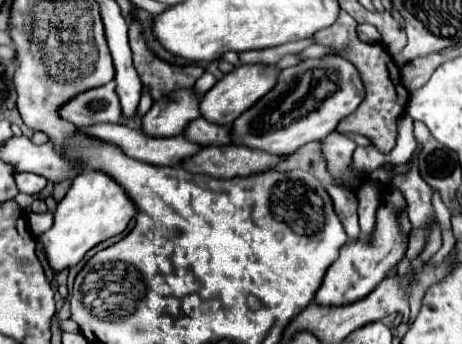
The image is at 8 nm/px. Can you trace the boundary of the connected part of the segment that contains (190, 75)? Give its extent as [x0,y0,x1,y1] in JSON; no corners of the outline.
[129,17,203,99]

